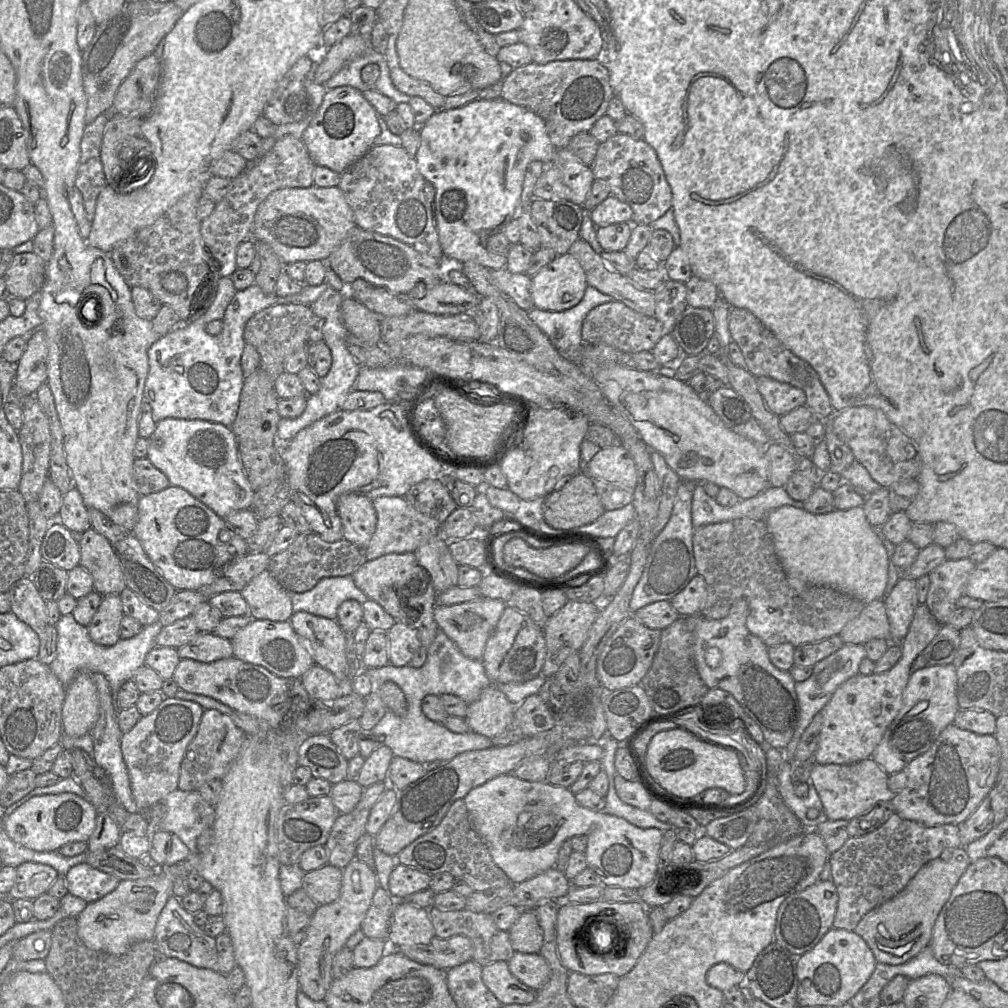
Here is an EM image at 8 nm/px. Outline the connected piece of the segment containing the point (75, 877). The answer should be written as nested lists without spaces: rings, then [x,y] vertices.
[[[85,861],[71,867],[64,878],[68,892],[87,903],[107,895],[117,887],[120,881],[113,874],[94,868]]]

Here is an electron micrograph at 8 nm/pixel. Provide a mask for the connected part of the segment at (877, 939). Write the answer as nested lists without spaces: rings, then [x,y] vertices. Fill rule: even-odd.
[[[965,847],[945,850],[940,857],[924,864],[898,895],[862,917],[853,931],[865,940],[877,962],[903,964],[929,946],[935,920],[969,864]],[[880,923],[887,926],[884,937],[877,929]]]

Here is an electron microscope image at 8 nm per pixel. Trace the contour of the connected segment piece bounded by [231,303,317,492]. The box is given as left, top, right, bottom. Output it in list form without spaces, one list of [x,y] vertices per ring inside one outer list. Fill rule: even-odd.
[[[281,303],[264,308],[253,315],[244,328],[245,344],[256,348],[260,367],[244,379],[236,418],[231,429],[236,436],[240,460],[254,492],[275,479],[285,476],[282,444],[277,440],[279,398],[275,391],[276,378],[285,371],[284,364],[294,352],[309,344],[308,334],[317,319],[310,305]]]

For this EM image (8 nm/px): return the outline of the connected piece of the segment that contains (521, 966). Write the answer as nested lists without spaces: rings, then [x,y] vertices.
[[[515,951],[507,961],[510,972],[522,983],[539,991],[550,979],[550,967],[540,953]]]

